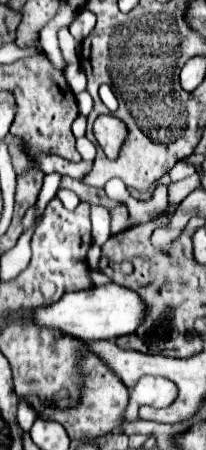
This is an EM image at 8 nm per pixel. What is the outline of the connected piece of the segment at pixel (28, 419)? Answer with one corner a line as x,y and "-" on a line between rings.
20,402
20,406
18,406
18,424
24,432
28,432
32,428
36,418
38,418
38,414
32,410
32,406
28,402

